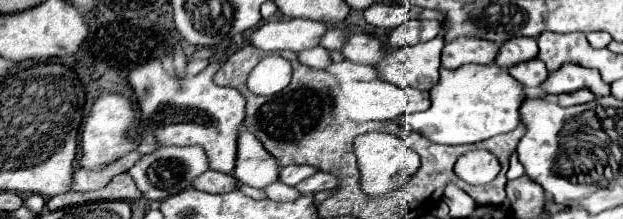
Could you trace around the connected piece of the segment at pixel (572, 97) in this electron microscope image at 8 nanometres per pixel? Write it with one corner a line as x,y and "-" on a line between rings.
582,88
580,92
570,92
570,94
560,94
558,96
558,104
560,106
576,106
576,104
586,104
592,102
596,96
592,96
592,92
588,92
586,88

